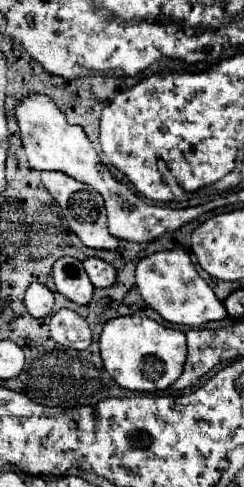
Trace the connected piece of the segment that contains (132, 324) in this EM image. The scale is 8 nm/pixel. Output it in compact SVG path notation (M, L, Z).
M144 312L114 318L104 324L100 334L100 356L106 372L118 386L132 392L166 390L182 374L186 362L186 336L150 320Z

